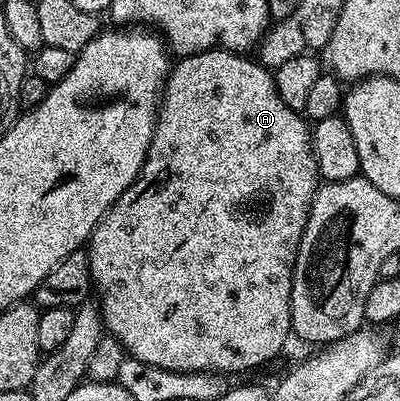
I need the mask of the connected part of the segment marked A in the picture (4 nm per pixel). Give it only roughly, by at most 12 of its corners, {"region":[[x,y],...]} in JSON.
{"region":[[172,66],[85,250],[145,365],[283,351],[321,186],[275,76]]}

